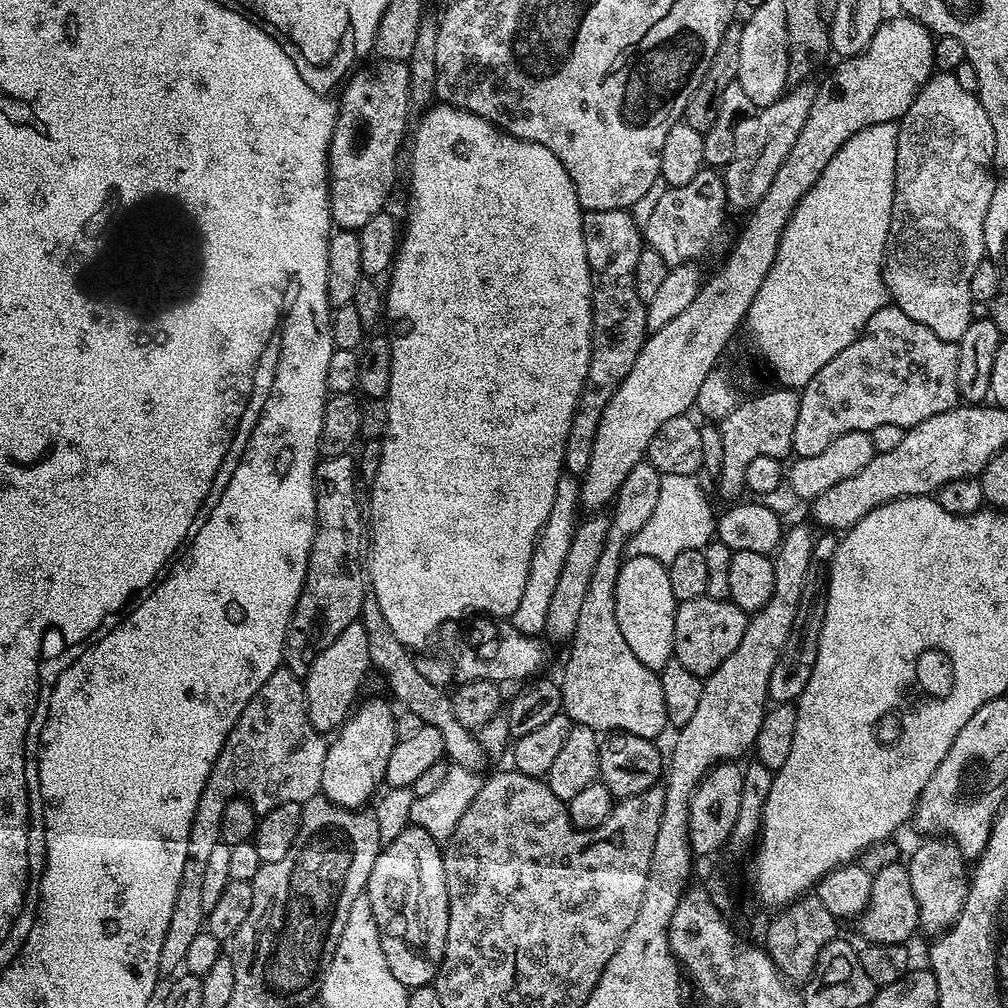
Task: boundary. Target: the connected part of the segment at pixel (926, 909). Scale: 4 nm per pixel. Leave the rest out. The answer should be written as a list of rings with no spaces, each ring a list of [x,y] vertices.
[[[928,838],[912,852],[912,857],[906,860],[906,867],[910,874],[910,886],[914,889],[914,898],[918,902],[919,931],[925,932],[928,938],[935,938],[948,928],[958,918],[962,906],[966,902],[970,868],[964,856],[958,850],[955,840],[951,838]]]

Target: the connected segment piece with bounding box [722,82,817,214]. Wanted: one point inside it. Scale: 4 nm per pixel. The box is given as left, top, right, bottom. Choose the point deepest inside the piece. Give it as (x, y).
(761, 142)

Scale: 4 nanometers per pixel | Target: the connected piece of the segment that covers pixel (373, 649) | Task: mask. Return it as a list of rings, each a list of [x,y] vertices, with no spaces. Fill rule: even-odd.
[[[370,586],[365,587],[363,594],[360,623],[366,630],[369,639],[369,653],[372,668],[380,670],[395,698],[402,704],[405,711],[416,714],[423,720],[424,725],[434,726],[442,735],[445,757],[455,766],[460,766],[472,771],[481,771],[482,766],[488,761],[488,755],[477,740],[477,737],[462,726],[454,715],[451,695],[443,688],[433,686],[416,666],[415,657],[404,644],[398,641],[394,630],[390,630],[386,618],[382,615],[378,604],[377,595]]]

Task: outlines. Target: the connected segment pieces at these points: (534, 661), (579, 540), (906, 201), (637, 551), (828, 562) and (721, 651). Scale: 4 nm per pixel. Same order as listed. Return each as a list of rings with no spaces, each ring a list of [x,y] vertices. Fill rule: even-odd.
[[[476,618],[471,621],[472,629],[464,636],[464,649],[455,657],[455,679],[465,680],[516,680],[524,682],[541,675],[548,652],[543,639],[527,636],[504,618]]]
[[[590,514],[584,519],[577,523],[576,533],[570,542],[570,551],[566,554],[566,562],[562,562],[562,574],[558,576],[554,595],[550,598],[550,610],[546,610],[543,635],[556,644],[572,639],[574,630],[578,626],[578,614],[582,611],[586,590],[590,586],[590,578],[594,578],[594,566],[598,566],[598,558],[602,558],[602,550],[606,546],[610,530],[610,519],[607,515]]]
[[[937,71],[929,78],[924,88],[914,98],[910,110],[898,122],[898,158],[896,159],[896,177],[894,178],[894,202],[892,203],[892,221],[888,231],[888,245],[884,248],[884,284],[888,287],[891,303],[914,318],[914,322],[922,322],[926,330],[934,330],[938,338],[958,342],[962,334],[972,325],[972,305],[974,303],[970,292],[971,278],[979,264],[986,258],[984,251],[984,223],[986,210],[990,210],[990,198],[996,189],[997,181],[992,180],[994,161],[996,159],[996,143],[994,142],[994,126],[990,126],[990,118],[982,106],[980,97],[975,92],[966,90],[958,82],[958,78],[951,72]]]
[[[661,475],[660,481],[662,490],[658,494],[658,506],[654,509],[654,514],[650,514],[650,522],[646,522],[646,526],[642,526],[642,530],[638,530],[638,534],[634,534],[634,538],[628,540],[626,552],[628,556],[660,560],[667,566],[672,561],[674,552],[683,554],[686,550],[702,550],[707,544],[712,543],[716,535],[716,516],[696,476]],[[680,524],[686,531],[692,532],[692,540],[684,540],[672,548],[672,532],[678,531]]]
[[[824,530],[815,537],[810,566],[806,570],[804,601],[800,603],[800,609],[794,618],[790,638],[778,658],[778,662],[774,662],[774,670],[770,670],[769,701],[778,704],[791,704],[799,700],[802,690],[806,690],[806,682],[810,682],[810,674],[814,674],[814,662],[818,662],[818,638],[822,634],[822,622],[826,614],[828,579],[832,573],[836,547],[839,545],[840,536],[835,532]]]
[[[699,596],[689,600],[681,600],[676,605],[674,614],[674,638],[672,639],[672,655],[686,670],[698,677],[706,678],[742,642],[742,634],[746,634],[750,616],[732,603],[731,600],[715,600],[709,596]]]

